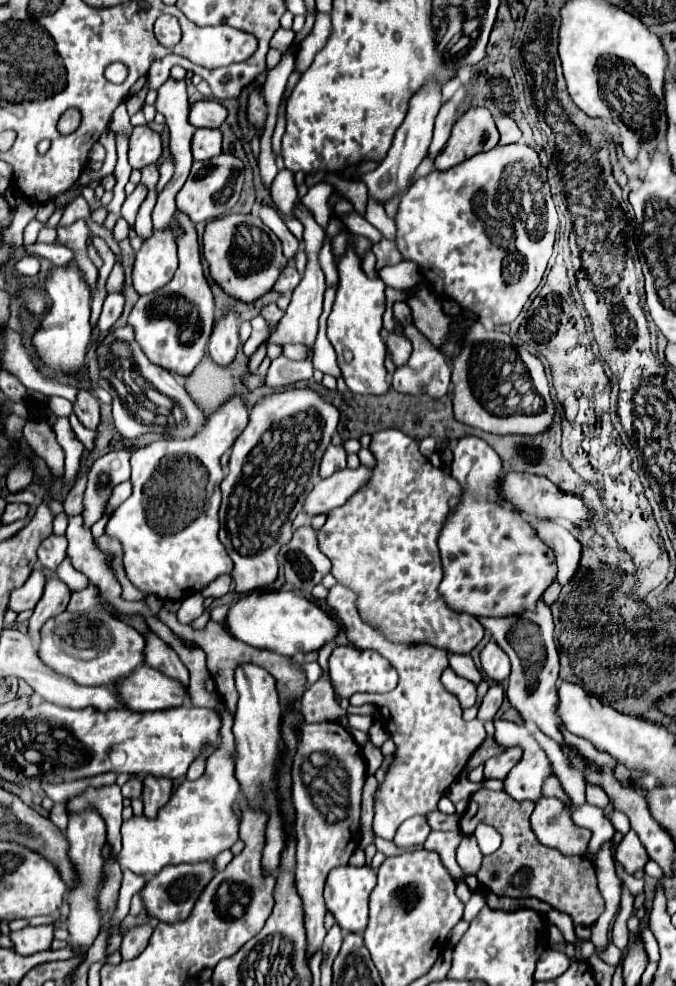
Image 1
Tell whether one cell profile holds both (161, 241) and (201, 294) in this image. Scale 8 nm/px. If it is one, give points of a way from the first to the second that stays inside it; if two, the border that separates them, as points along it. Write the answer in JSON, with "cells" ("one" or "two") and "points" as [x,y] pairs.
{"cells":"two","points":[[152,295],[170,283],[179,264],[175,241],[176,231],[172,225]]}

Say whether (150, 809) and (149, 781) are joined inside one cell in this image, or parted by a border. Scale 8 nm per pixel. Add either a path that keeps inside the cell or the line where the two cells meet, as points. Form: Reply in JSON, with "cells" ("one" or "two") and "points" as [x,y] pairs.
{"cells":"one","points":[[157,794]]}

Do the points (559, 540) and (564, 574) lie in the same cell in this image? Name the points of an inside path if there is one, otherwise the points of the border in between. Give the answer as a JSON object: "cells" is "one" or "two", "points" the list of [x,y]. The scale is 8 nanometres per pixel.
{"cells":"one","points":[[568,555]]}

